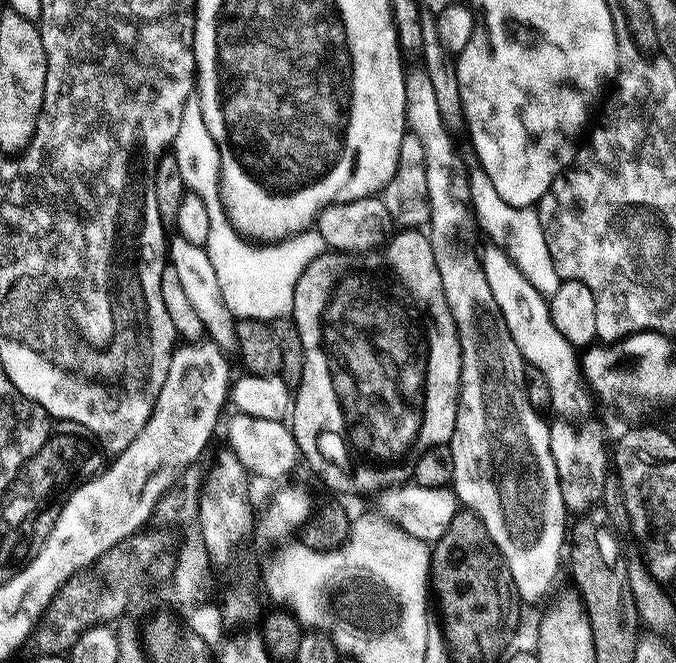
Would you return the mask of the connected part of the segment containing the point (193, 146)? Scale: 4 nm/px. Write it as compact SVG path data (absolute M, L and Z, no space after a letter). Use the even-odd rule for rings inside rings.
M189 103L188 109L184 111L182 126L176 135L174 154L178 158L178 166L182 169L182 178L188 191L198 194L198 198L206 202L206 210L210 213L210 238L206 247L228 309L233 316L245 320L271 322L287 317L294 306L294 290L298 278L302 278L302 270L306 270L306 266L310 266L310 262L314 262L314 258L326 250L322 236L314 230L305 230L265 246L241 235L230 219L222 195L220 151L214 138L210 138L210 130L206 130L199 103Z

